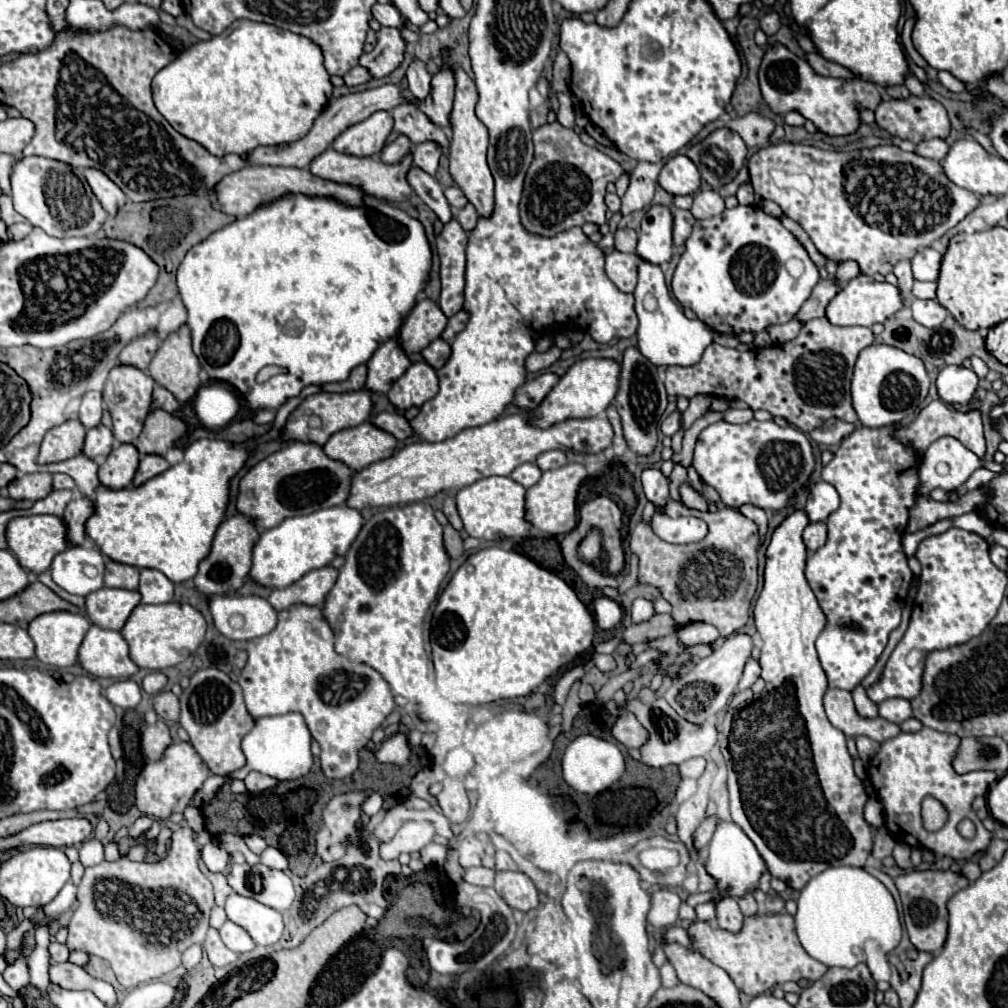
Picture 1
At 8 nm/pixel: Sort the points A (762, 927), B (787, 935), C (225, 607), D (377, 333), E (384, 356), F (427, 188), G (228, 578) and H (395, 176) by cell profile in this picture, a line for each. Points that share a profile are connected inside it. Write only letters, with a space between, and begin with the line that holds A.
A B
C
D
E
F
G
H

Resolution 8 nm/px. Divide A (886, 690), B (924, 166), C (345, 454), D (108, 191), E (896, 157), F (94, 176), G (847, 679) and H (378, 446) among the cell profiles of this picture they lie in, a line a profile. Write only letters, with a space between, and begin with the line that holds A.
A
B E
C H
D F
G

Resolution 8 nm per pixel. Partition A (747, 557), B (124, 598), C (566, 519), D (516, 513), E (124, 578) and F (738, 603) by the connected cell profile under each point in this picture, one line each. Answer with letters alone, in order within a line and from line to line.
A F
B
C
D
E

